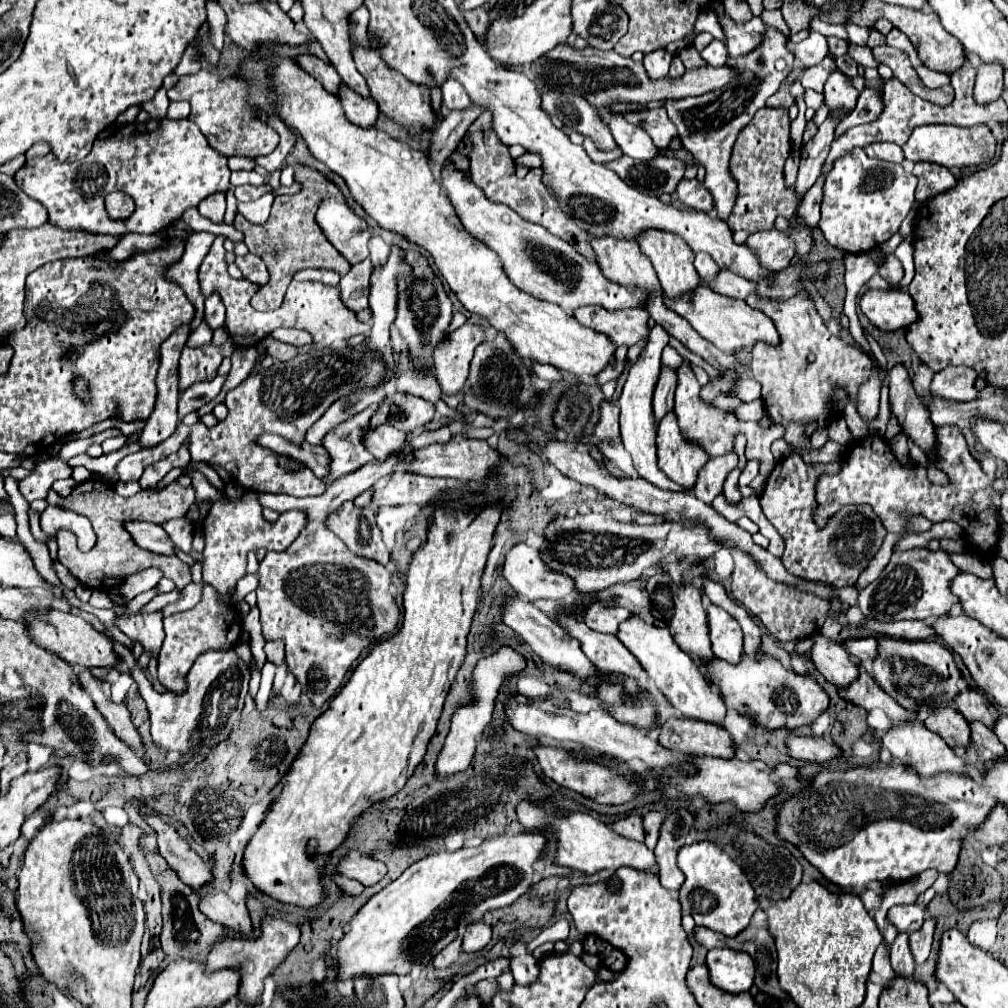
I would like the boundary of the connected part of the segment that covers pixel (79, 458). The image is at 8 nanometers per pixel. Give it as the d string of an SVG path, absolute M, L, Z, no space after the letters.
M132 443L120 451L114 451L110 455L100 455L100 457L90 457L90 455L76 455L67 461L71 467L84 466L88 471L92 473L100 473L100 475L110 475L116 467L116 461L120 461L122 457L126 457L128 453L134 453L138 451L140 445L138 443Z

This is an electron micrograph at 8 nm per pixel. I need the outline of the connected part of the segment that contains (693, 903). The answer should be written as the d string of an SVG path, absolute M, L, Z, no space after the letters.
M710 841L684 845L678 851L678 867L686 877L678 891L678 901L682 911L688 911L696 925L708 927L726 937L736 937L750 923L752 913L758 909L754 901L756 893L744 871L718 845Z

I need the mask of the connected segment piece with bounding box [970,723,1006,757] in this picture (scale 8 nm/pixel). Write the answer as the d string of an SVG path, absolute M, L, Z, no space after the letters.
M970 723L972 729L972 743L976 745L984 745L988 751L992 751L994 757L1004 757L1006 755L1006 747L998 741L998 737L986 729L982 723Z

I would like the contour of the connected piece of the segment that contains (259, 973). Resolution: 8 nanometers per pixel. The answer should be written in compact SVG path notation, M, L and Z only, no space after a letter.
M264 919L262 925L262 935L254 937L254 939L222 939L218 945L214 945L214 949L208 953L208 961L206 961L206 971L214 973L220 969L234 969L240 973L240 989L236 993L236 997L246 1003L246 1005L256 1005L260 1003L260 995L262 995L262 987L264 987L264 979L268 975L274 973L274 969L284 961L284 957L288 955L288 951L292 947L296 947L300 937L298 927L278 921L278 919Z

